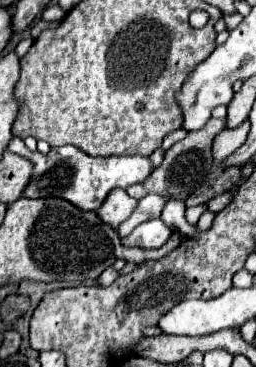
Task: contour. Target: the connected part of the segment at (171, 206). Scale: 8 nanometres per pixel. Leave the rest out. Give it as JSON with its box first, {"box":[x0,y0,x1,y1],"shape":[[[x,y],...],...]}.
{"box":[161,199,197,235],"shape":[[[169,199],[169,203],[165,203],[161,219],[167,225],[175,225],[183,235],[193,235],[193,231],[197,231],[195,225],[189,225],[185,221],[185,205],[179,199]]]}

